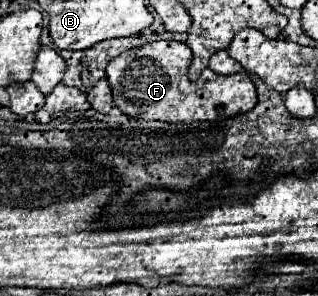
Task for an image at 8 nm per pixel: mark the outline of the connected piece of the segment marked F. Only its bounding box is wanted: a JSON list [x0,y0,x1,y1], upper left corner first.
[107,40,257,122]

